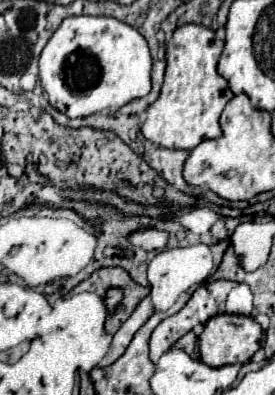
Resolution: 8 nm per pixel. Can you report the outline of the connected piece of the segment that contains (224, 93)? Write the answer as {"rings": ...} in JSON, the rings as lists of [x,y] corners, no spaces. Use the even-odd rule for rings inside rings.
{"rings":[[[182,25],[180,29],[174,31],[174,37],[170,39],[170,43],[166,47],[168,65],[166,65],[166,73],[164,73],[162,93],[160,93],[158,101],[148,107],[146,121],[142,125],[142,135],[148,141],[152,141],[158,147],[166,147],[166,149],[186,149],[188,151],[206,139],[218,139],[222,135],[218,119],[220,119],[224,105],[234,97],[234,93],[228,87],[228,81],[224,81],[224,77],[220,77],[216,71],[222,49],[224,49],[224,41],[216,39],[214,31],[208,27]]]}

